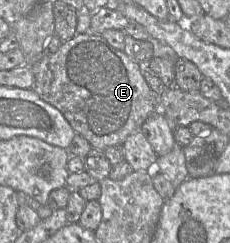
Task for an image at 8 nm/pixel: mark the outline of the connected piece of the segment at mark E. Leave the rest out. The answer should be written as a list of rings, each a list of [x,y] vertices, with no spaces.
[[[94,33],[76,34],[62,43],[54,53],[44,53],[31,67],[35,81],[32,86],[42,100],[57,108],[77,134],[92,146],[104,151],[107,147],[123,145],[127,137],[137,131],[146,119],[160,111],[159,96],[150,88],[142,74],[142,65],[130,59],[123,51],[111,46]]]

